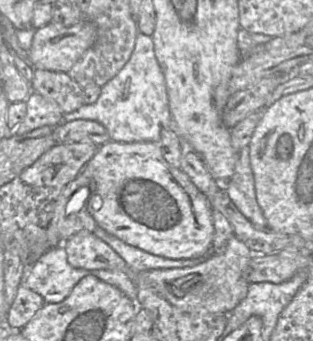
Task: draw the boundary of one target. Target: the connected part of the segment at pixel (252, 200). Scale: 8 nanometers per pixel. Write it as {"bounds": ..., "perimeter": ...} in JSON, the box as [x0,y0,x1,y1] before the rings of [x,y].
{"bounds":[222,147,267,229],"perimeter":[[[248,147],[240,150],[233,176],[222,185],[231,201],[254,226],[267,229],[267,221],[256,200]]]}

